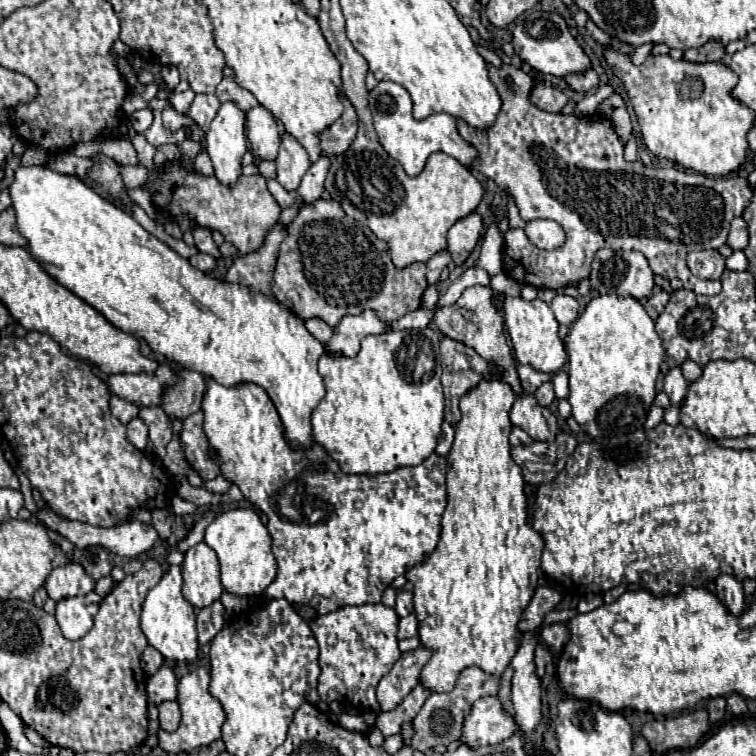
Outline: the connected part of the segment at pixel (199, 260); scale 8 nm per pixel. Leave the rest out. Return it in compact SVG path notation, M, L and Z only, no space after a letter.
M198 252L198 254L190 256L188 260L190 260L190 264L192 264L194 268L198 268L198 270L202 270L202 272L212 270L214 264L216 264L216 258L212 258L210 254L204 254L204 252Z

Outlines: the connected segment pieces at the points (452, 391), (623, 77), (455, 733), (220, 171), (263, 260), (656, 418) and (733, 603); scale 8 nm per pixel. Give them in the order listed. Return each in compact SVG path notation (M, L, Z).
M442 338L440 342L442 356L442 386L446 396L444 420L450 426L458 424L458 402L462 394L468 394L482 382L482 378L492 378L490 364L470 346L456 342L452 338Z
M604 46L604 58L606 64L612 68L614 76L618 78L618 82L622 84L622 88L626 90L640 126L642 144L652 154L656 154L658 158L678 162L684 168L708 176L726 176L744 162L748 150L746 134L754 122L754 112L732 96L732 88L736 86L738 76L726 64L722 62L696 64L688 60L674 60L670 56L648 54L644 64L636 66L632 64L632 52L622 54L612 46Z
M466 668L460 674L460 678L456 682L456 688L452 692L430 694L428 696L428 700L422 706L422 710L414 718L414 738L410 738L408 746L412 746L414 750L420 750L420 752L426 752L426 750L436 748L440 744L448 746L450 742L454 742L460 736L464 716L470 712L472 704L476 700L480 700L482 696L496 696L498 682L500 682L498 678L494 678L490 674L484 674L480 668Z
M226 102L206 132L206 150L214 164L214 176L224 186L234 186L242 176L242 156L248 150L244 120L246 114L236 104Z
M276 224L268 232L266 242L262 244L260 250L256 250L254 254L238 256L234 260L232 268L226 274L226 280L246 284L252 292L262 290L266 294L272 294L270 292L270 280L272 280L272 272L274 272L274 266L276 266L278 246L284 238L286 238L286 230Z
M654 404L654 406L650 408L650 412L648 412L648 420L646 420L646 426L644 426L644 428L650 430L650 428L658 426L658 424L662 422L662 418L664 418L664 408L660 408L660 406Z
M720 574L714 582L716 586L716 596L718 600L726 606L726 610L730 614L734 614L736 618L744 614L746 610L746 602L744 602L744 592L742 592L742 584L728 574Z

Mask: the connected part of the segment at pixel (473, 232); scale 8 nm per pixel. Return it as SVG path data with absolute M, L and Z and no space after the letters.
M476 212L458 220L450 228L450 232L448 232L448 252L450 252L452 260L456 262L456 266L462 266L466 262L466 258L470 256L470 252L478 244L480 232L482 232L482 218Z

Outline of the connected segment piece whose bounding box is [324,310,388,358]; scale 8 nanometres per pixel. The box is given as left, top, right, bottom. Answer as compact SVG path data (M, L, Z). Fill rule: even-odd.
M364 310L358 316L344 316L342 322L334 328L334 338L324 344L324 350L332 356L356 356L360 340L368 334L386 332L386 324L376 318L374 310Z

